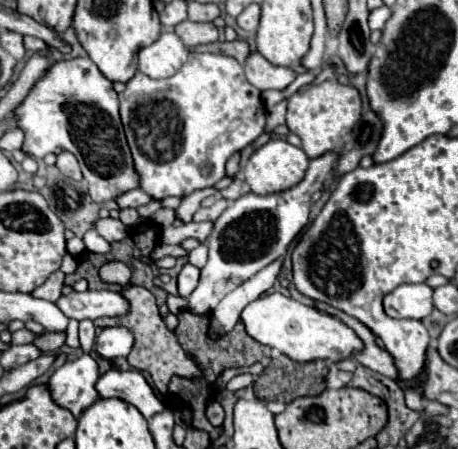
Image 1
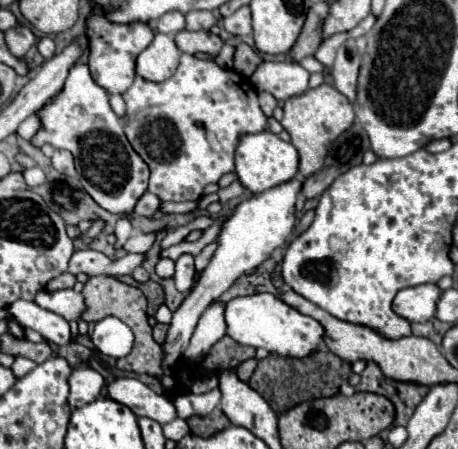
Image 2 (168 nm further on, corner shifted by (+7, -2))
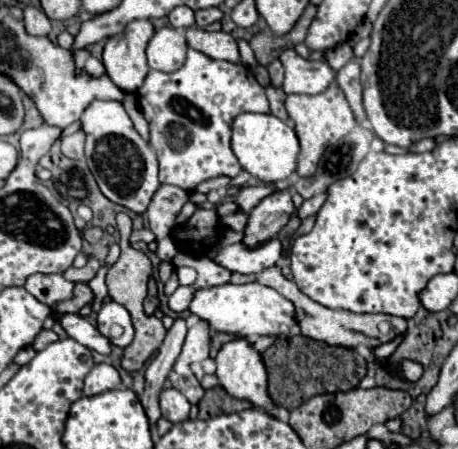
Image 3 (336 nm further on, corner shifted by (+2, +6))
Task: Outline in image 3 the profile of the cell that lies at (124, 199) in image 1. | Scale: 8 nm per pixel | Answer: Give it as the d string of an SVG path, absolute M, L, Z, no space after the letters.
M163 184L155 196L149 202L147 216L149 216L149 226L151 232L157 236L157 240L165 238L171 234L175 216L181 210L181 206L187 202L189 194L177 186L167 186Z

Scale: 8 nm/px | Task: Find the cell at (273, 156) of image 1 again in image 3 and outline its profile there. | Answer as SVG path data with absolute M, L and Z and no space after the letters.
M241 114L233 120L233 138L231 148L239 160L239 164L267 184L277 184L289 178L297 168L297 154L299 154L299 140L293 128L285 122L275 118L273 114Z

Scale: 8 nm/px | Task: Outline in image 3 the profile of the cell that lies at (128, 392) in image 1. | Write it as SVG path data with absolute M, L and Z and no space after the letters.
M175 388L163 390L161 396L159 396L159 404L161 404L163 418L171 420L173 424L183 422L189 416L189 408L191 408L189 400L179 390L175 390Z

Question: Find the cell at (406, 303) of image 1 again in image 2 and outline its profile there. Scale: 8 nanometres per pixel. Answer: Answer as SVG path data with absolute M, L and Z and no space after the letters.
M420 284L404 288L394 298L394 312L408 322L428 322L436 314L440 288L436 284Z

